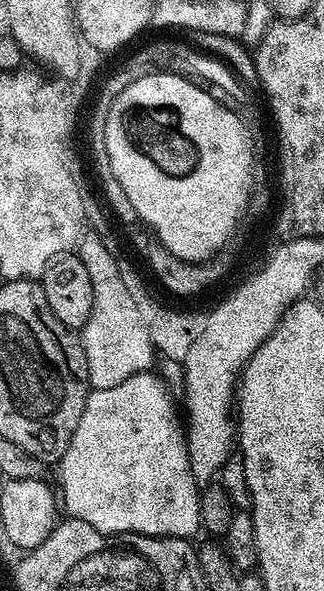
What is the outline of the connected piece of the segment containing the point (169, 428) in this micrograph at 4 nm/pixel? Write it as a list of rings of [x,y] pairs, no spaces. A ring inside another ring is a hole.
[[[153,372],[131,376],[127,380],[123,380],[123,384],[115,384],[115,388],[90,389],[83,408],[83,416],[79,416],[79,424],[75,424],[75,432],[71,436],[71,444],[67,444],[67,452],[59,463],[59,469],[61,469],[59,498],[63,503],[64,513],[68,517],[83,520],[87,524],[91,524],[91,528],[95,528],[100,534],[110,536],[146,534],[152,538],[184,538],[189,540],[192,539],[193,533],[198,533],[201,530],[201,490],[197,477],[191,472],[187,434],[182,423],[181,426],[177,423],[177,410],[173,407],[173,402],[175,402],[174,395],[170,394],[164,382]]]

